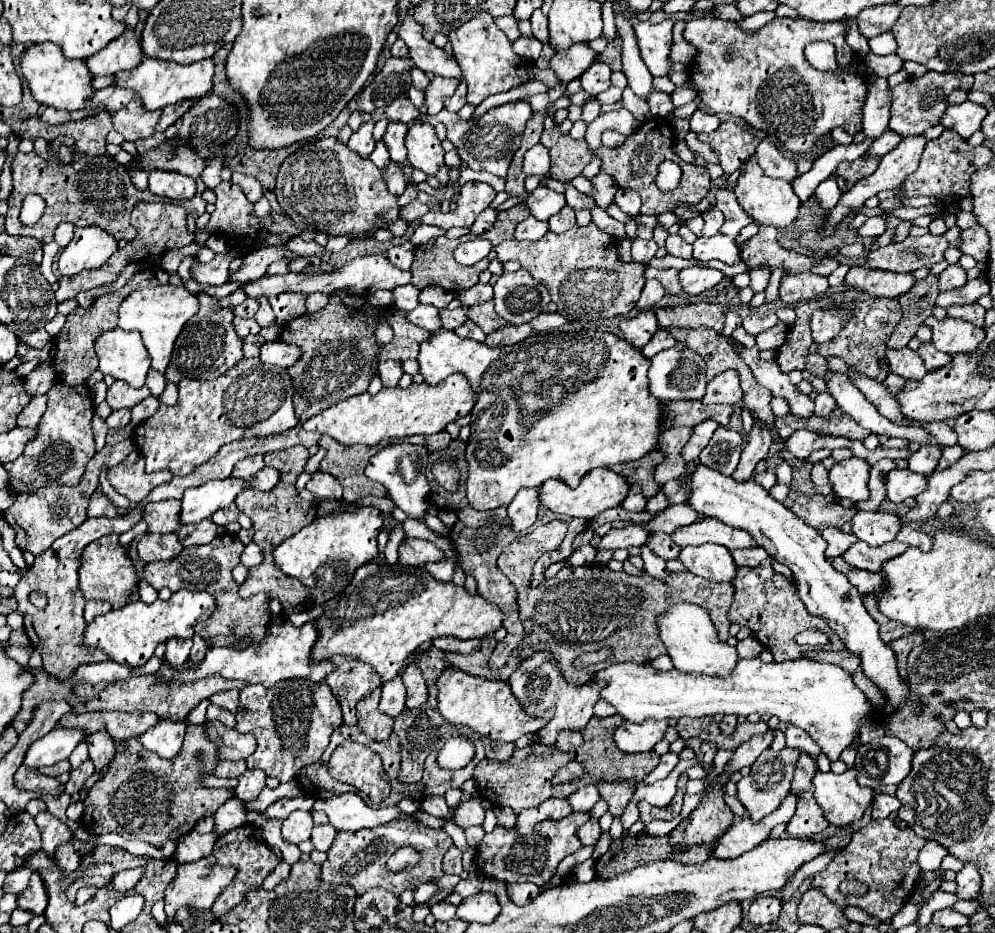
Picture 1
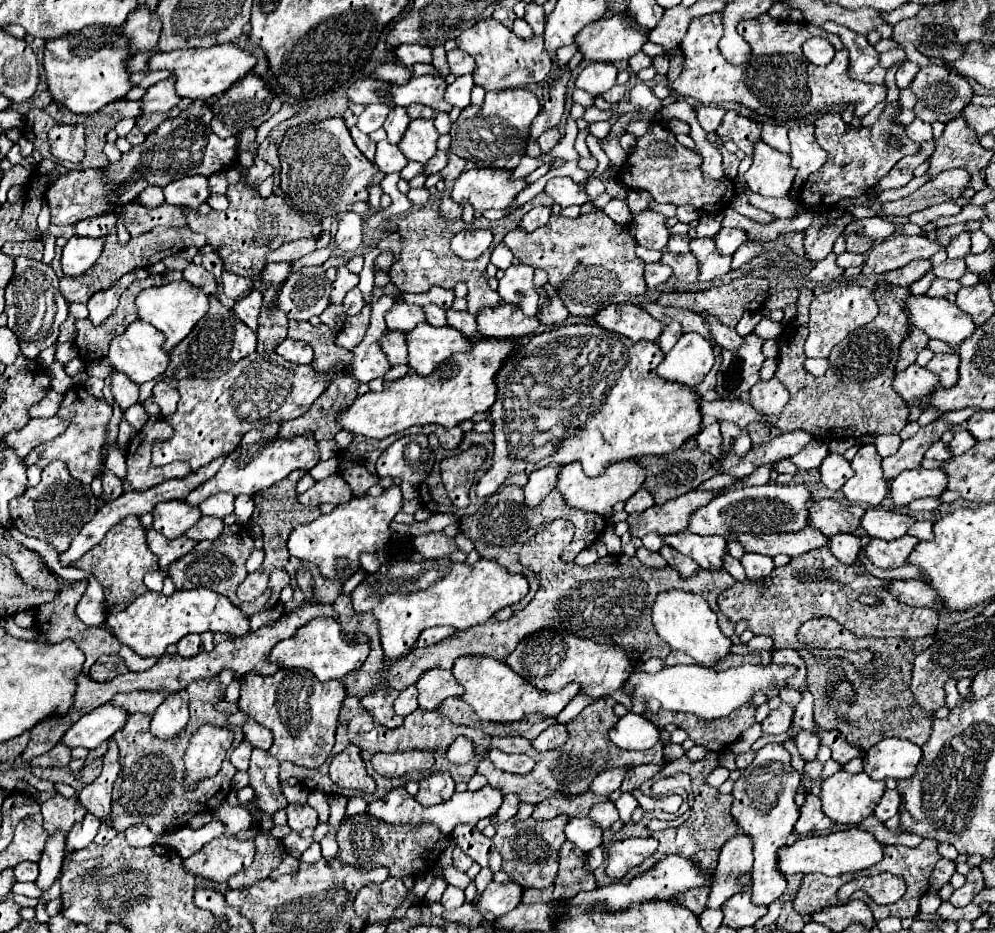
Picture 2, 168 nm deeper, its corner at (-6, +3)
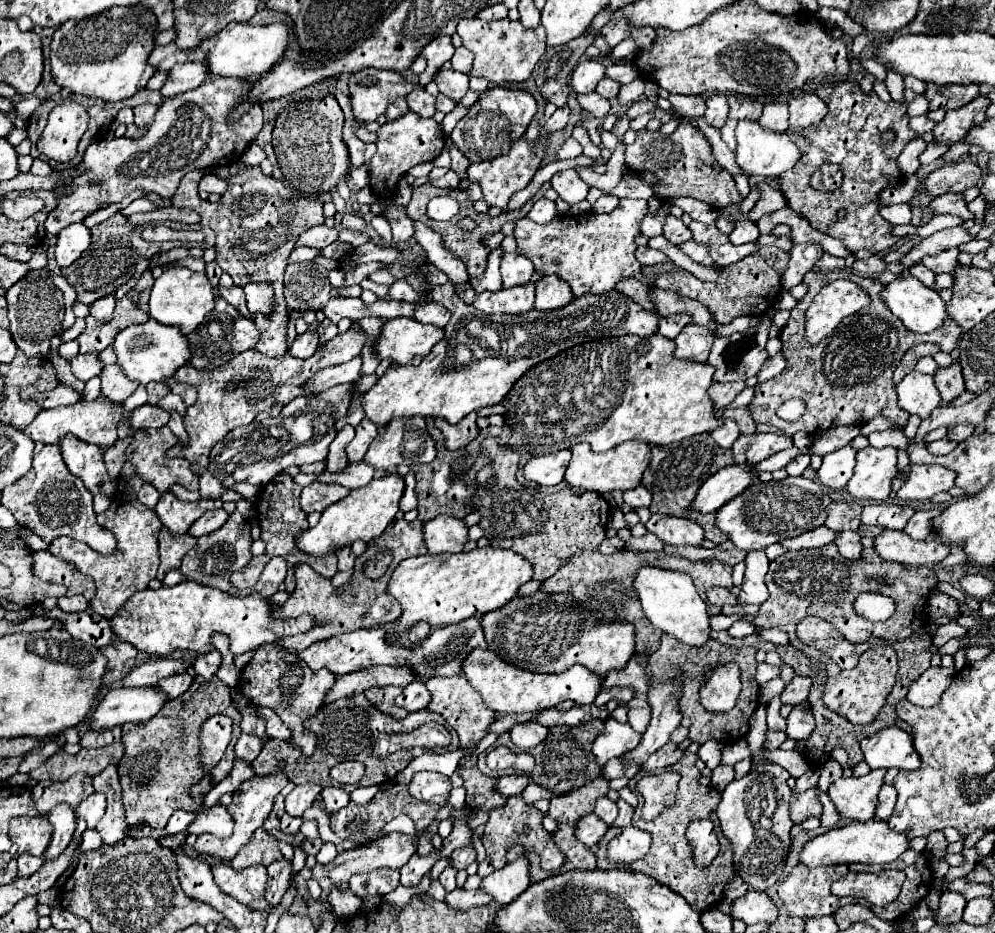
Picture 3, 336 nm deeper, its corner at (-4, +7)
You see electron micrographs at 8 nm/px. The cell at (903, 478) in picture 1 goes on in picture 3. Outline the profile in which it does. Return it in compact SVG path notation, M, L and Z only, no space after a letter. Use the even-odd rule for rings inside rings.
M910 466L908 482L898 490L898 498L906 502L928 500L942 490L950 490L954 480L956 474L944 466Z

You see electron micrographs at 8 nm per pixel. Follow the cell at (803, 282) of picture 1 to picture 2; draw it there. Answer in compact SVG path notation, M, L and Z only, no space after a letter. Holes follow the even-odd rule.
M832 252L824 262L816 262L816 266L806 274L808 282L822 282L822 280L832 280L838 278L844 270L836 266L836 254Z

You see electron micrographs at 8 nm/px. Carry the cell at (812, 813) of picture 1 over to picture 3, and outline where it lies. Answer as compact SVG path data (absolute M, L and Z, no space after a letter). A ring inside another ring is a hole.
M816 788L790 796L790 818L792 820L806 820L808 816L820 818L820 814L822 814L822 804L816 796Z

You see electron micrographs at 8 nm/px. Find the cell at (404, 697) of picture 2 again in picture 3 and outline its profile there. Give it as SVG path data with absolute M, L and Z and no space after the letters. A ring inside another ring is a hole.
M418 680L410 682L410 686L404 688L404 692L396 698L396 706L406 708L408 712L416 712L422 710L430 704L430 692L426 690L426 686Z

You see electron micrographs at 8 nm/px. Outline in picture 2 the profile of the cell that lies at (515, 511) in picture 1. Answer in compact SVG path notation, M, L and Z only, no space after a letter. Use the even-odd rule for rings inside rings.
M546 466L530 474L528 484L524 486L524 504L538 506L538 502L544 500L544 496L556 486L556 476L560 472L560 466Z

